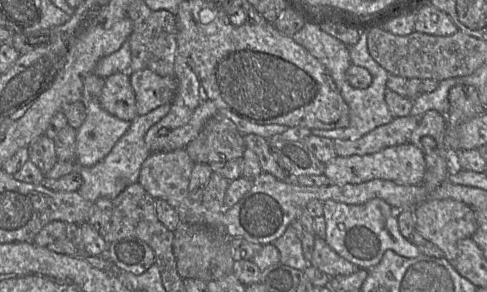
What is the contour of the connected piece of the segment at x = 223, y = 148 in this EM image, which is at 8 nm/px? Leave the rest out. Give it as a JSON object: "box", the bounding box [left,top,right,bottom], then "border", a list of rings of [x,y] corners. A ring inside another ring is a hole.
{"box":[185,115,245,165],"border":[[[214,115],[185,150],[194,163],[210,165],[241,159],[245,148],[244,136],[234,123],[223,115]]]}

